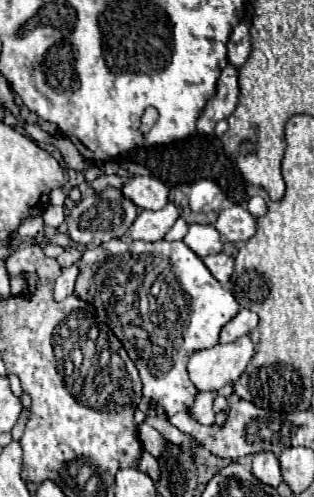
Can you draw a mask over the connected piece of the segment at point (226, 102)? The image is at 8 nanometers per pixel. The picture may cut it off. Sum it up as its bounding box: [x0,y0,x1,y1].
[197,64,239,134]

